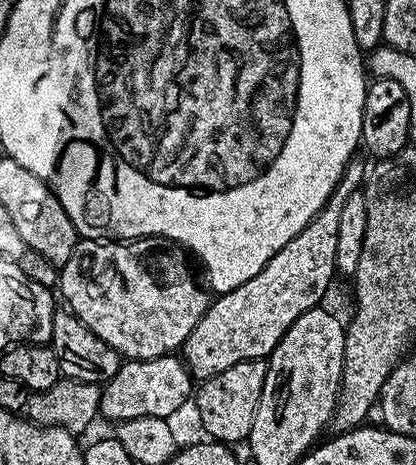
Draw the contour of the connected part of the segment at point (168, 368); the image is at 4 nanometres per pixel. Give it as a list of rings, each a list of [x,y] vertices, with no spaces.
[[[170,354],[150,360],[125,360],[120,370],[115,374],[115,378],[108,380],[102,387],[100,415],[113,420],[112,422],[130,420],[131,418],[173,418],[173,415],[184,406],[185,399],[188,396],[190,399],[194,388],[195,381],[190,376],[184,359],[178,358],[176,355]]]

